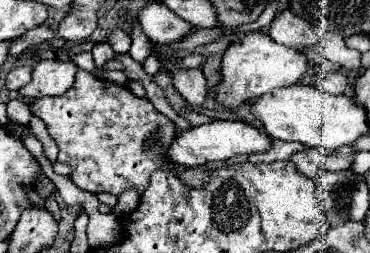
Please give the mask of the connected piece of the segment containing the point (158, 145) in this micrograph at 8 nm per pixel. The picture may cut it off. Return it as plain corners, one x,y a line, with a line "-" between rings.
77,69
75,83
65,95
33,99
29,103
29,109
35,117
41,117
45,121
45,125
49,129
49,135
59,145
57,161
73,167
71,181
83,191
89,191
89,193
107,191
111,195
121,195
125,189
137,189
139,195
143,195
143,191
149,185
149,175
155,169
173,169
191,187
199,187
199,185
207,183
207,179
209,179
209,169
207,167
183,169
183,167
175,167
167,159
165,153
167,153
171,141
177,135
177,127
175,127
175,123
171,123
171,119
167,119
163,113
159,113
153,107
151,101
139,99
127,87
105,81
105,79
99,79
93,73
87,73
83,69

